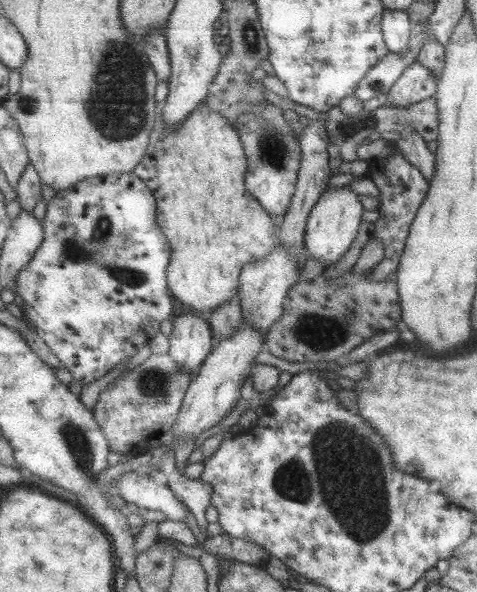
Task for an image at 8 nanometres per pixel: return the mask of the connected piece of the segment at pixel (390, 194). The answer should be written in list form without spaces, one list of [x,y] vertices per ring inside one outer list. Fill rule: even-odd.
[[[397,147],[395,148],[395,152],[387,157],[371,157],[368,160],[370,171],[365,174],[365,177],[371,178],[375,182],[380,193],[378,197],[380,201],[380,206],[378,207],[380,217],[374,222],[372,238],[379,239],[383,243],[384,255],[381,262],[371,269],[372,278],[379,283],[383,283],[396,271],[404,252],[411,224],[430,188],[430,182],[423,177],[421,171],[410,161],[407,161]]]

